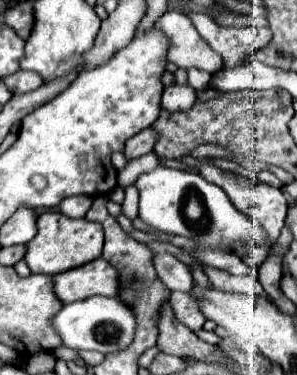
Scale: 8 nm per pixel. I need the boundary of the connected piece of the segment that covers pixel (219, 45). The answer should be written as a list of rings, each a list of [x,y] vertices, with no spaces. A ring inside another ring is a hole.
[[[215,24],[215,34],[201,34],[207,44],[221,54],[223,58],[223,68],[237,68],[241,62],[247,60],[247,56],[256,50],[269,44],[271,40],[271,30],[269,28],[219,26]],[[267,32],[269,36],[267,36]]]

